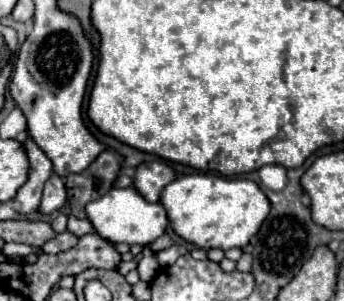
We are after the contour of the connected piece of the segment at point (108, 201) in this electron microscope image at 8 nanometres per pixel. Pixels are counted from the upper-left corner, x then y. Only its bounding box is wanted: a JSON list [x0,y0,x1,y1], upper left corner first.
[87,187,169,245]

